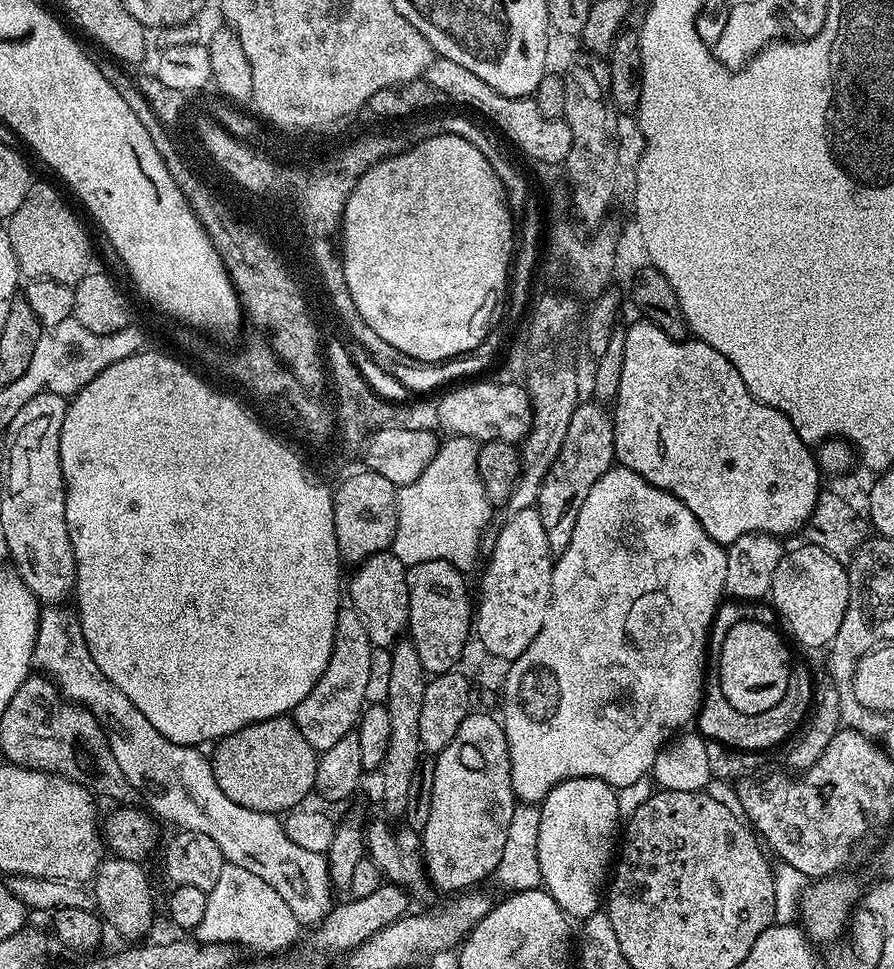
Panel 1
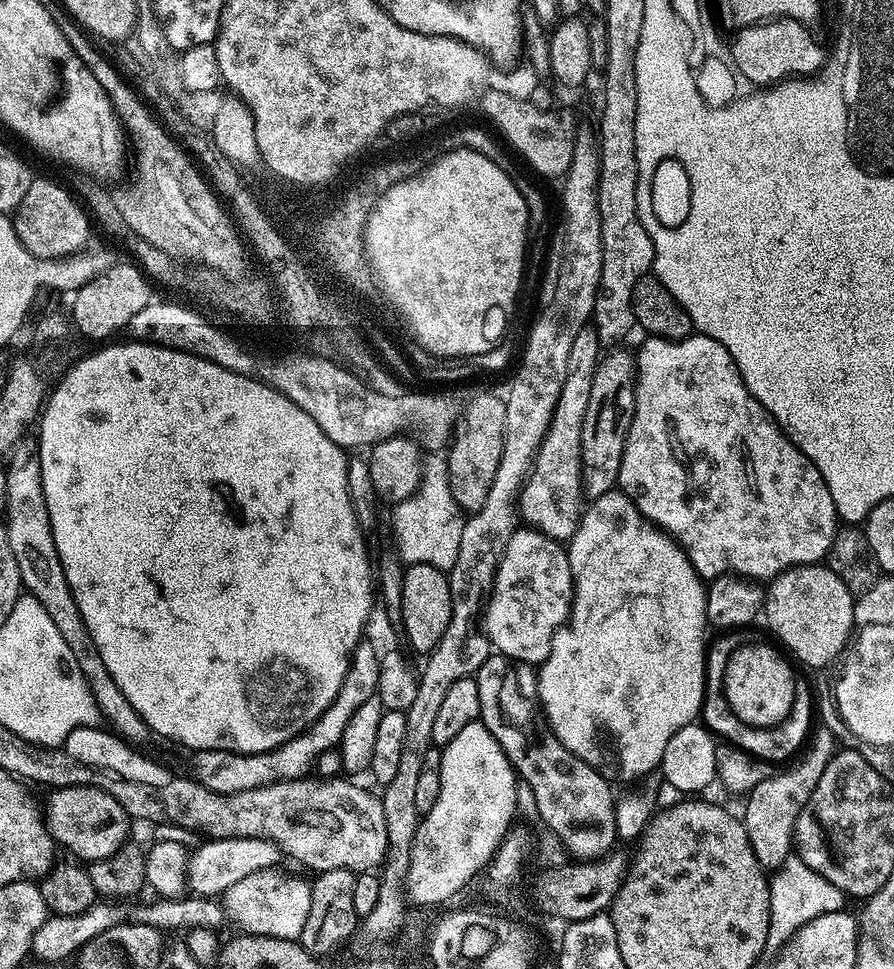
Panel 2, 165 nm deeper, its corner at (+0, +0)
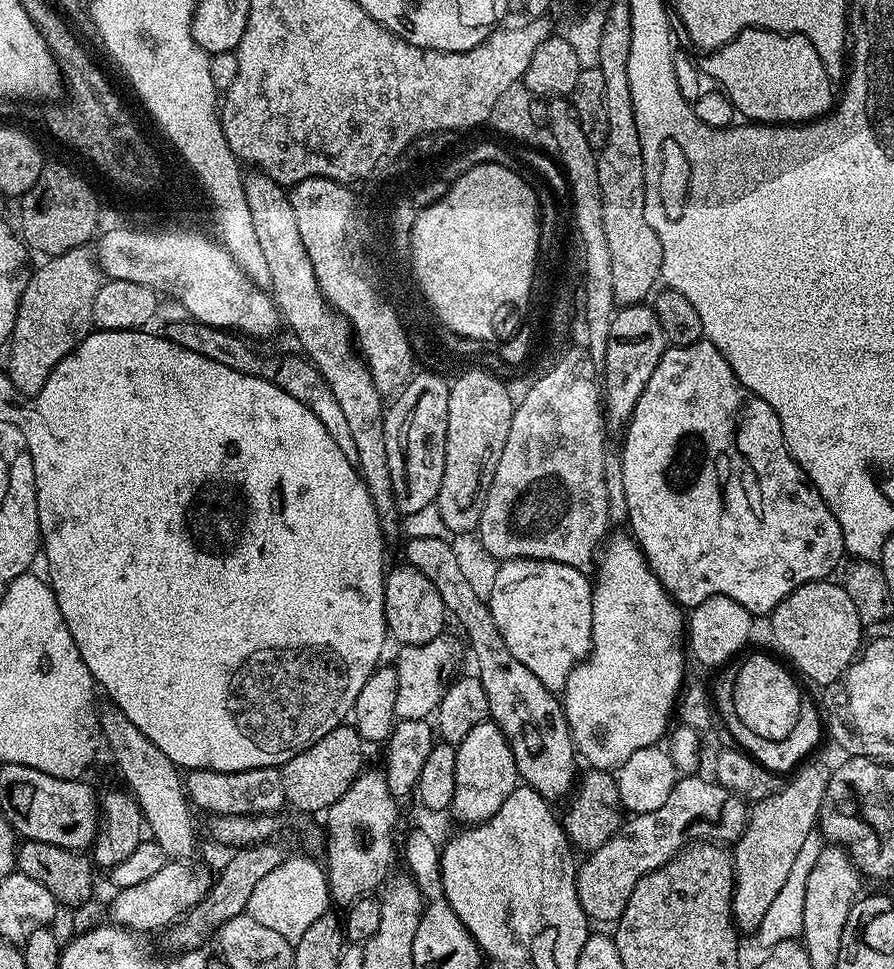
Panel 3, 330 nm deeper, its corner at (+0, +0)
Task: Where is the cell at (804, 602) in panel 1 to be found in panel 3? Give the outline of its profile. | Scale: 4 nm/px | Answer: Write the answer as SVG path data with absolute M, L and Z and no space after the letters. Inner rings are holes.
M829 578L806 582L782 598L782 602L778 602L778 606L770 613L772 636L780 647L779 655L801 677L804 675L806 679L813 680L817 686L832 683L843 675L862 648L862 625L858 610L854 610L854 602L850 602L850 594L844 589L843 583L836 581L835 584L834 581Z

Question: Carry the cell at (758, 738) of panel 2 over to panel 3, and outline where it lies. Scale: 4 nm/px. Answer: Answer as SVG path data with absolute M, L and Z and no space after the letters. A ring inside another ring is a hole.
M725 666L719 669L716 680L716 689L713 687L710 692L710 699L714 705L715 715L718 720L724 723L724 728L733 736L735 743L747 752L757 762L768 771L779 774L788 774L793 771L801 762L807 761L813 755L812 751L820 744L820 732L822 734L822 713L815 703L812 704L808 698L801 699L798 710L798 722L794 722L794 730L786 734L786 738L781 740L771 740L761 738L759 734L754 734L754 730L742 723L742 718L738 718L738 710L734 710L734 698L732 697L732 685L734 683L734 672L731 667Z

